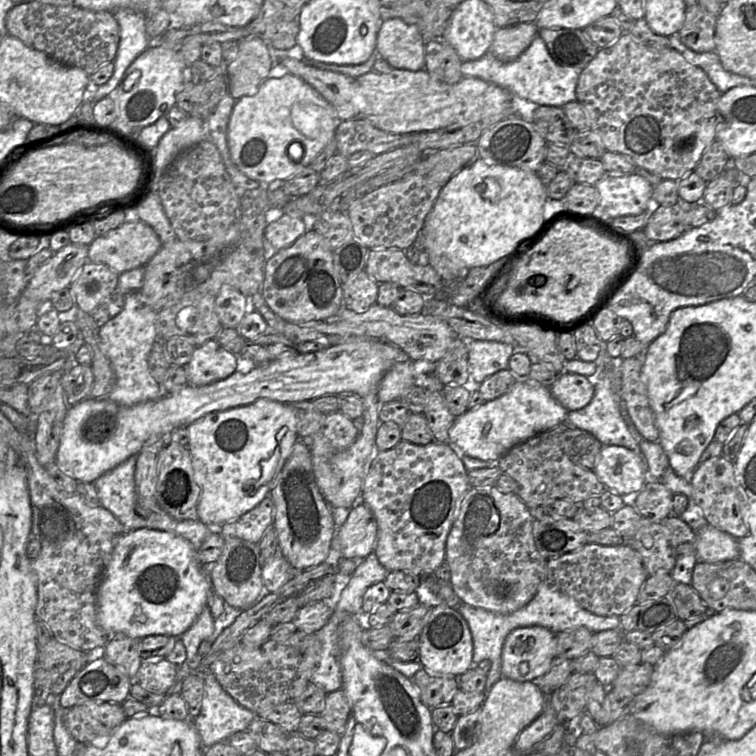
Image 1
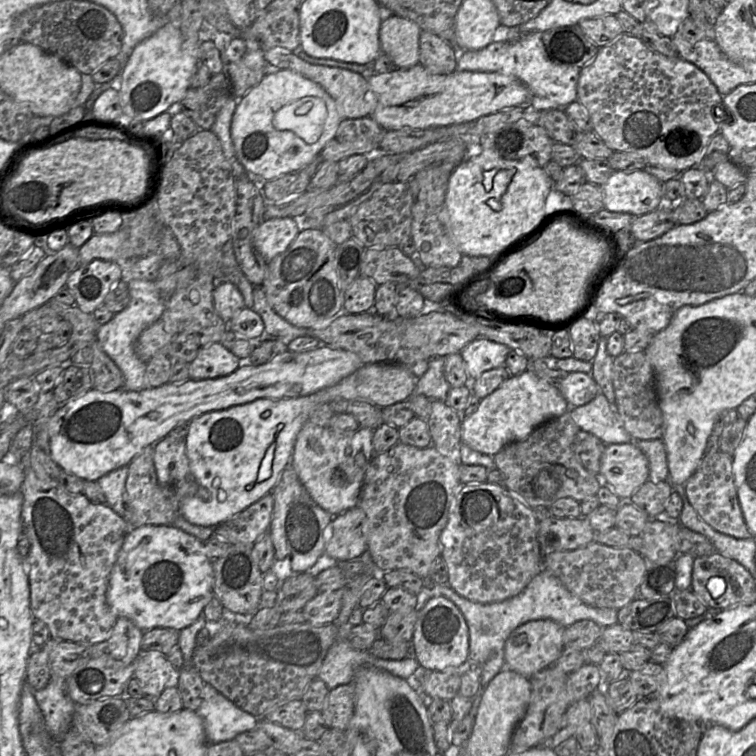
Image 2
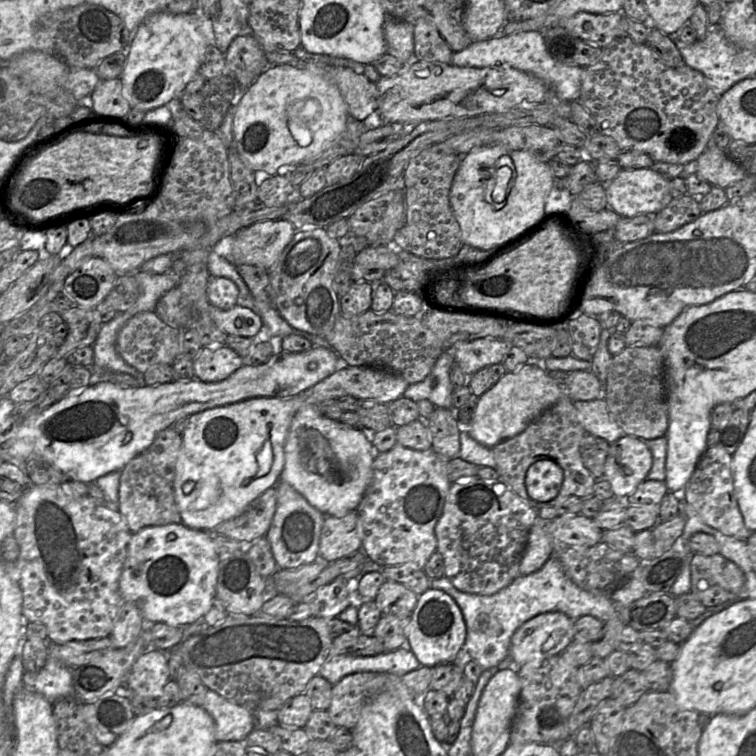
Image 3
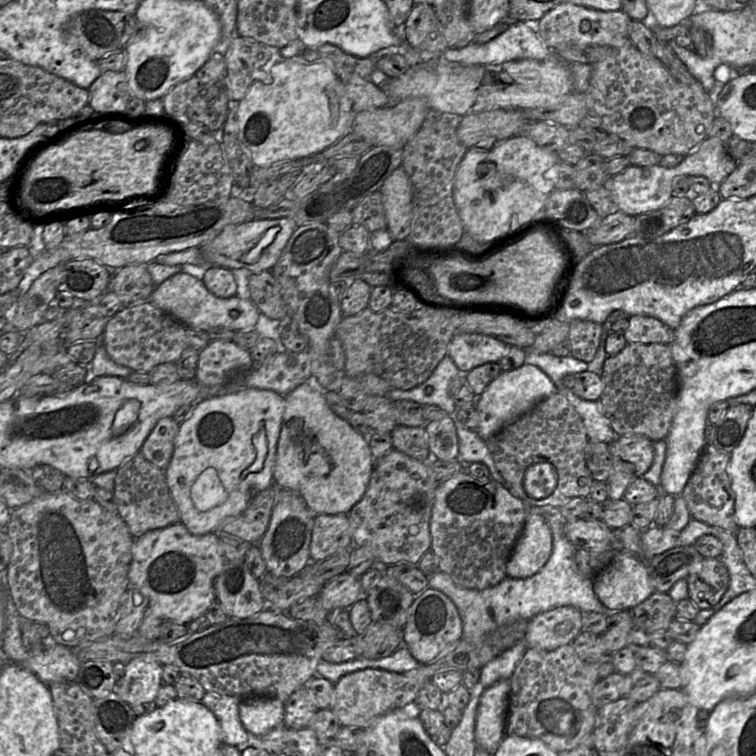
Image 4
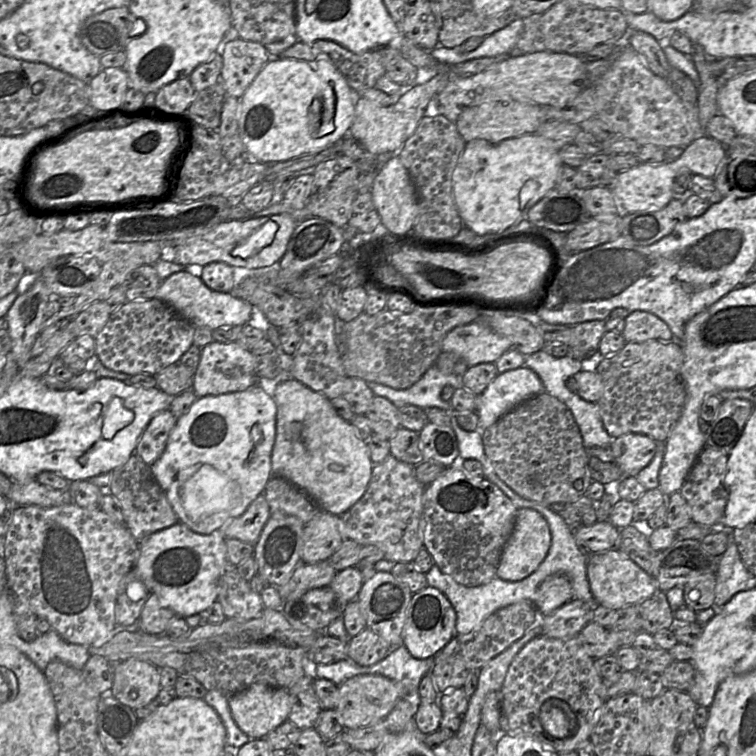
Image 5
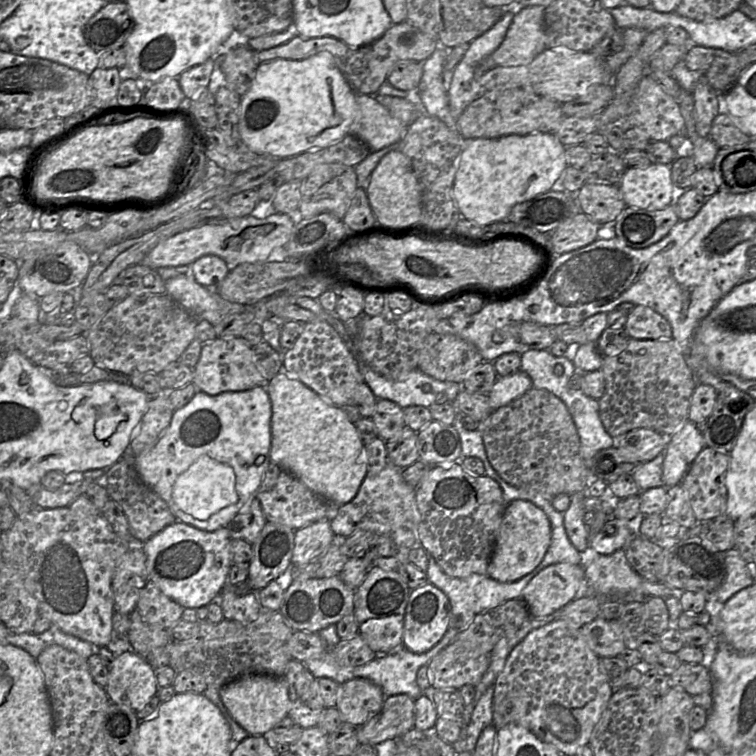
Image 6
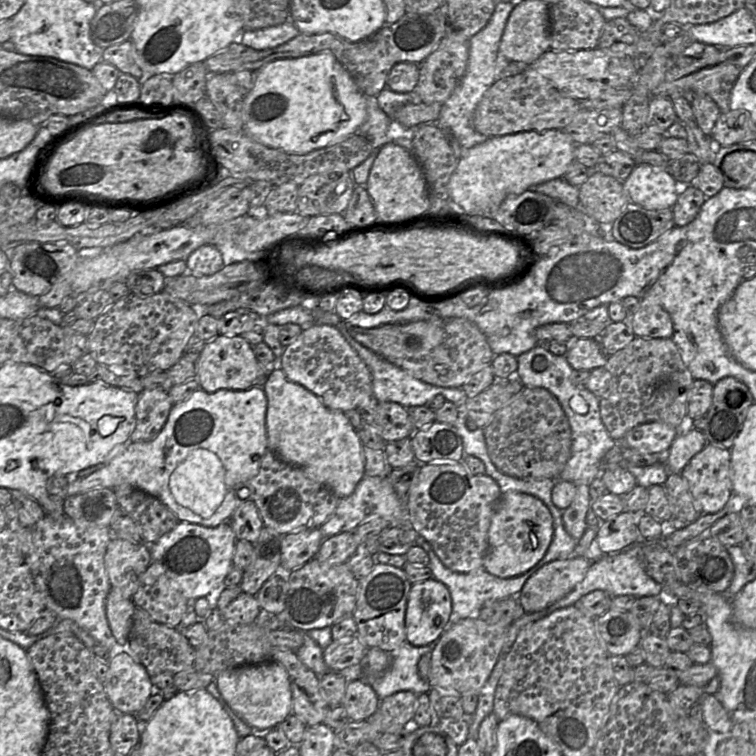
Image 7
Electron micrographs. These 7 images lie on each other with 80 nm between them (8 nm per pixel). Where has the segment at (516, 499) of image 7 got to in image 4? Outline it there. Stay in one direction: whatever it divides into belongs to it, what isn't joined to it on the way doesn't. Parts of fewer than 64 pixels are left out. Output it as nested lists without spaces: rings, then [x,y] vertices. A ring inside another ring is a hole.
[[[530,513],[507,562],[507,577],[526,579],[536,574],[551,556],[552,543],[552,532],[544,517]]]

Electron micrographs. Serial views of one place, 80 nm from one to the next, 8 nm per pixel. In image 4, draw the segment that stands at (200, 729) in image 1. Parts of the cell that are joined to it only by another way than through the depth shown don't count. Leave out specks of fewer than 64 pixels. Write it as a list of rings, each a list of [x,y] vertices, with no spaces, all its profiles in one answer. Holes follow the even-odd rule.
[[[206,692],[201,702],[218,719],[221,727],[221,743],[231,746],[245,746],[250,742],[250,734],[245,730],[239,717],[242,700],[228,695]]]

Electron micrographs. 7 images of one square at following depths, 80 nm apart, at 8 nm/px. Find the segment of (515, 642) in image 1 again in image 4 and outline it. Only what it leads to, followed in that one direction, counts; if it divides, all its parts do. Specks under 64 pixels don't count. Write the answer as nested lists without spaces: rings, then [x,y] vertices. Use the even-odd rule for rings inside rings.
[[[563,606],[531,618],[523,641],[527,648],[552,651],[570,644],[581,631],[582,612],[571,606]]]

